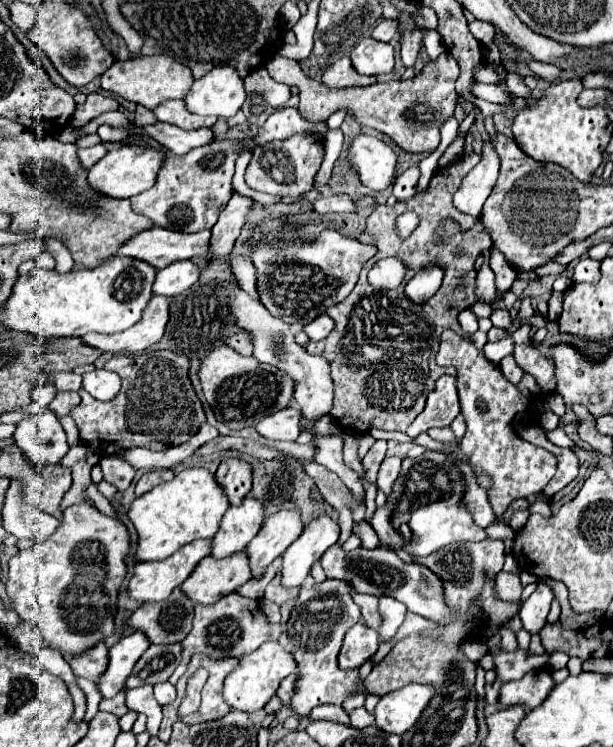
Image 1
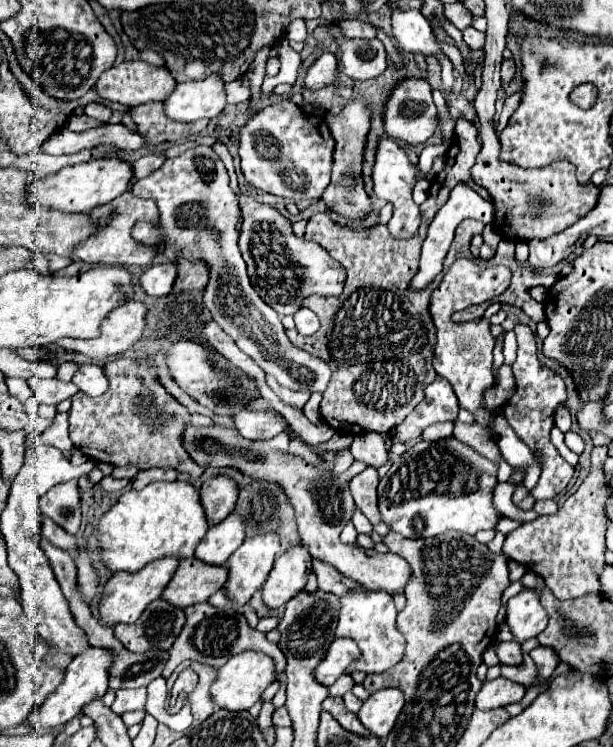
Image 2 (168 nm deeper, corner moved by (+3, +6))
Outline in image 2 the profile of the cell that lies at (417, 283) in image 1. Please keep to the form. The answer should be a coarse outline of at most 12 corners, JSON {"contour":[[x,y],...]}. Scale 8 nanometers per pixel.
{"contour":[[456,184],[438,210],[410,280],[424,290],[442,272],[454,230],[466,218],[494,220],[494,206]]}

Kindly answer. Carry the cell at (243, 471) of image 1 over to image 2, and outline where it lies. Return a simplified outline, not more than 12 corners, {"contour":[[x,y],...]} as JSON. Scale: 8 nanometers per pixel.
{"contour":[[230,476],[202,484],[210,526],[234,510],[240,488]]}

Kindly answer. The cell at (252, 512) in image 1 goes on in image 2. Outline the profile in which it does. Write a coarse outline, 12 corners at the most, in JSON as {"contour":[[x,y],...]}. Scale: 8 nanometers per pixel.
{"contour":[[232,512],[210,526],[196,548],[206,564],[226,564],[244,542],[242,518]]}

